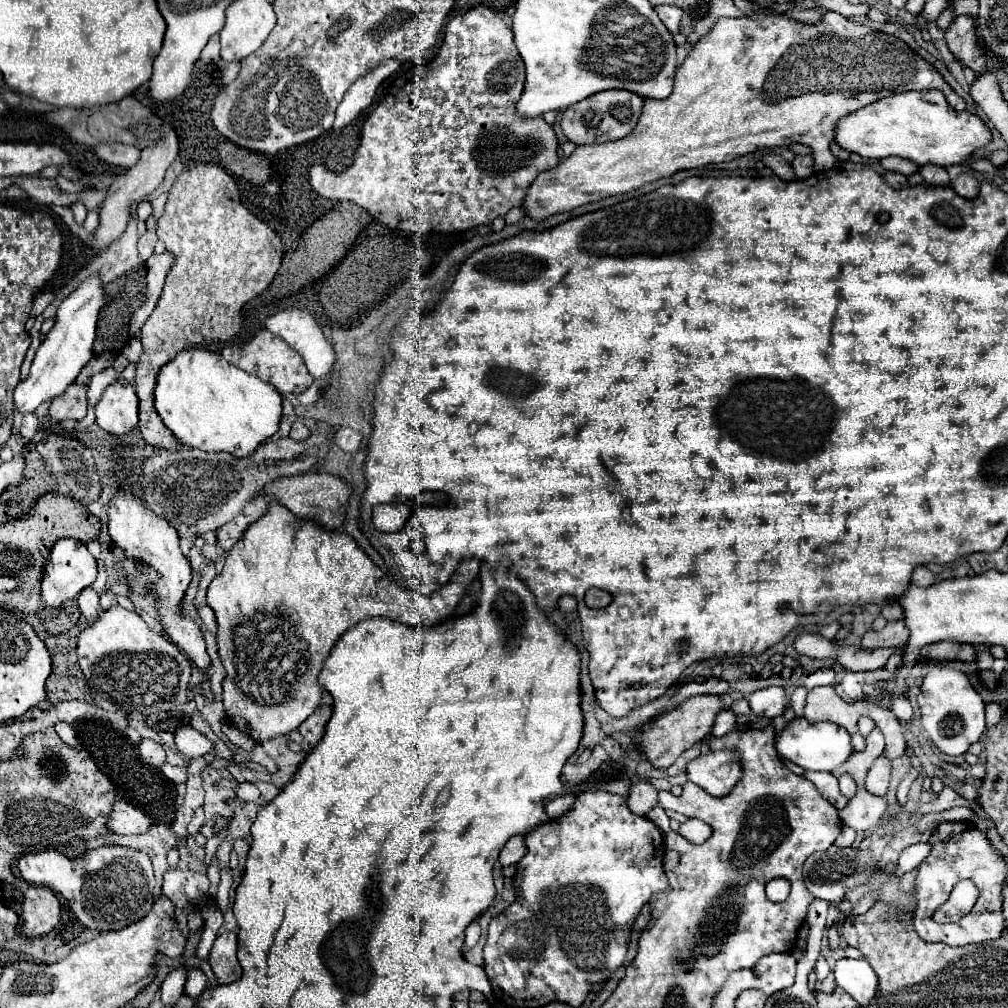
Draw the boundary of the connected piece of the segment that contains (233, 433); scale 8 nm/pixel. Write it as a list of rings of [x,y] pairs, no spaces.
[[[186,349],[164,365],[154,395],[158,415],[182,445],[230,453],[238,459],[244,459],[272,437],[282,419],[282,395],[276,387],[206,349]]]

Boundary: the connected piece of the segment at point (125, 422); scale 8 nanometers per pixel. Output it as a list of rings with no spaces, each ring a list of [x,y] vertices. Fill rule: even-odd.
[[[120,379],[110,385],[98,401],[96,423],[112,435],[128,435],[138,425],[138,397],[134,385]]]

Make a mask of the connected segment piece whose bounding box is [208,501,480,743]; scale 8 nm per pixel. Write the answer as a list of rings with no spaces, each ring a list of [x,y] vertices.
[[[272,501],[268,511],[254,521],[228,551],[226,565],[208,587],[208,605],[218,619],[218,653],[226,667],[224,679],[224,711],[230,723],[246,731],[256,743],[264,739],[288,735],[292,729],[312,715],[322,697],[318,673],[340,635],[368,617],[390,617],[412,627],[430,627],[454,613],[466,587],[476,579],[480,561],[464,559],[452,579],[432,595],[398,587],[364,549],[348,533],[326,531],[310,519],[296,517],[278,501]]]

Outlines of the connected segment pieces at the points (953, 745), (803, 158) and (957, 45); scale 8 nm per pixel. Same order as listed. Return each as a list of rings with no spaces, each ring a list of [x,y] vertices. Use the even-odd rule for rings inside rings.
[[[940,667],[930,671],[918,693],[918,707],[920,707],[920,719],[922,725],[930,737],[930,741],[940,749],[944,755],[964,755],[972,743],[978,743],[984,729],[984,701],[968,681],[968,677],[962,671],[956,671],[952,667]]]
[[[796,155],[792,161],[792,169],[796,179],[806,179],[814,173],[814,159],[812,155]]]
[[[956,17],[952,25],[946,31],[946,45],[952,51],[952,55],[966,67],[970,67],[974,73],[984,73],[988,67],[986,55],[980,51],[980,45],[976,43],[976,29],[974,23],[968,17]]]

